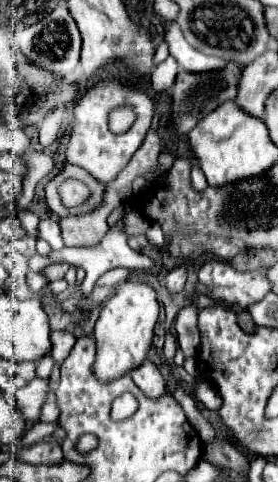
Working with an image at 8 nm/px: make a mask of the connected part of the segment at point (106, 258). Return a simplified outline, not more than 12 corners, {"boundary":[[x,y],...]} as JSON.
{"boundary":[[119,219],[91,249],[51,251],[87,271],[89,295],[113,267],[151,269],[153,261],[127,245]]}

